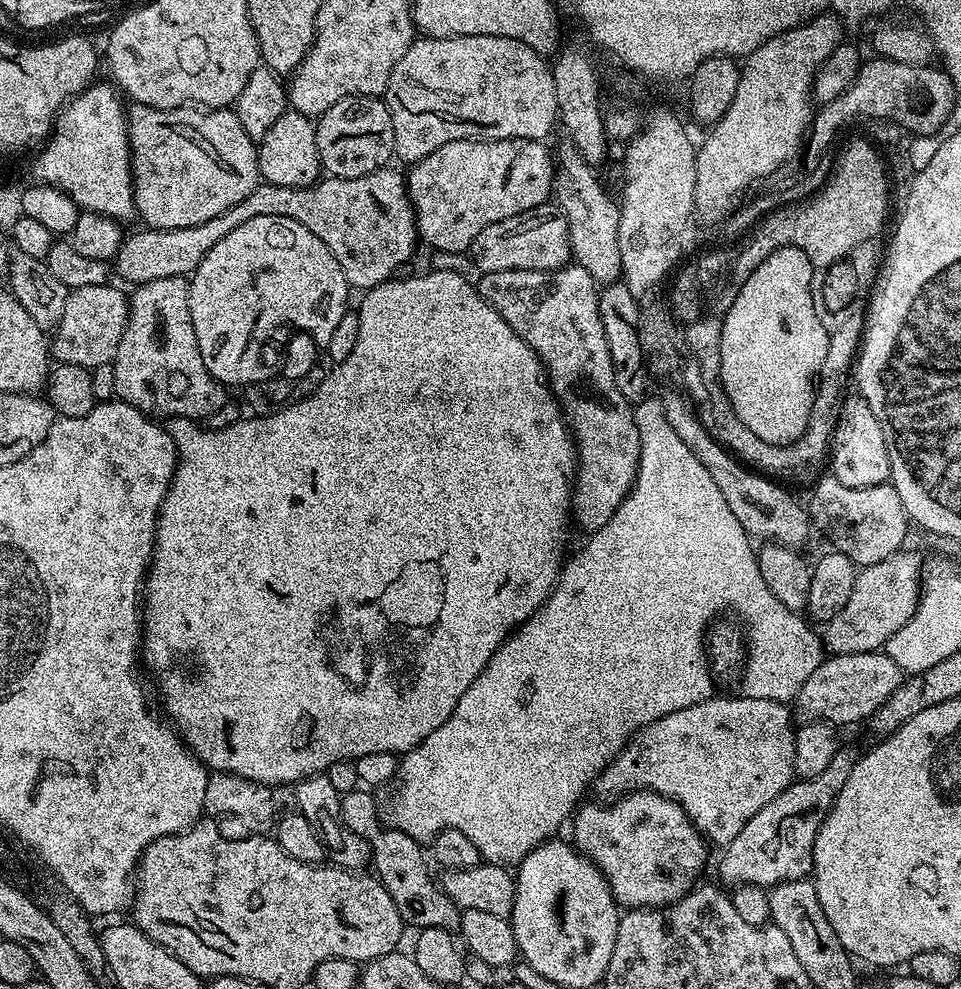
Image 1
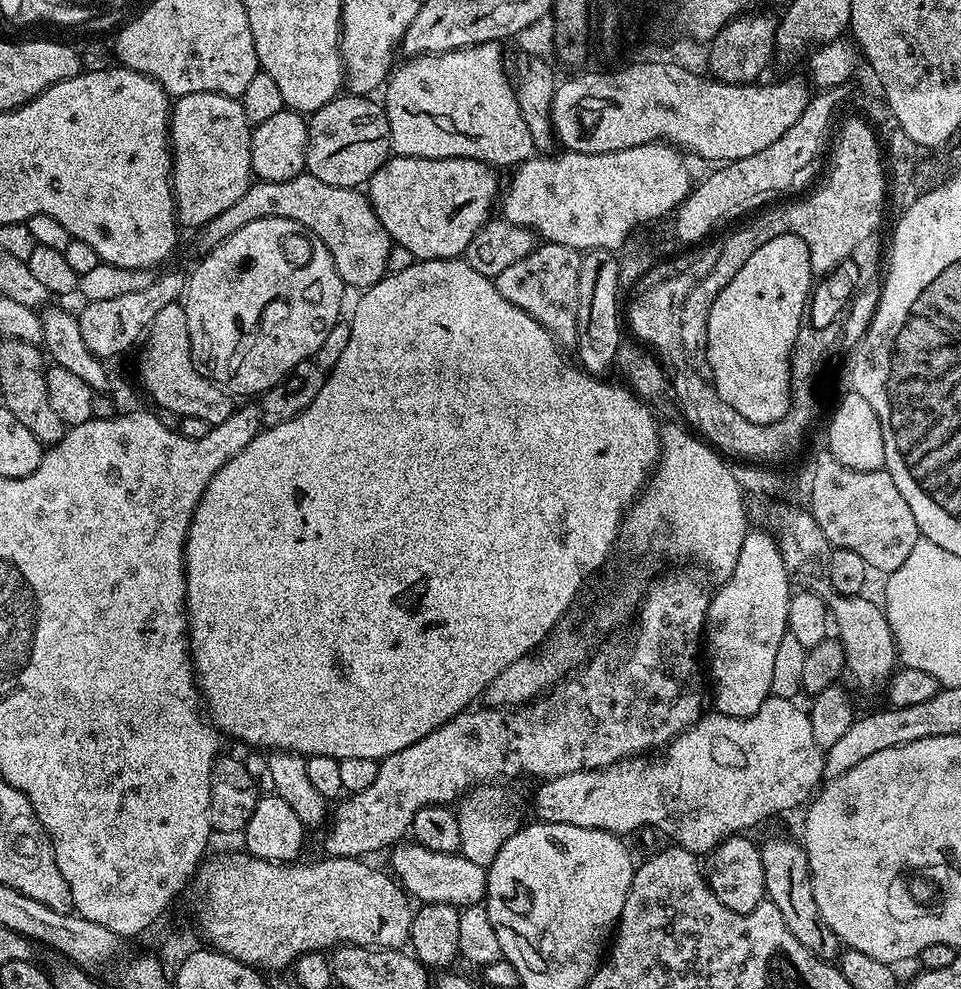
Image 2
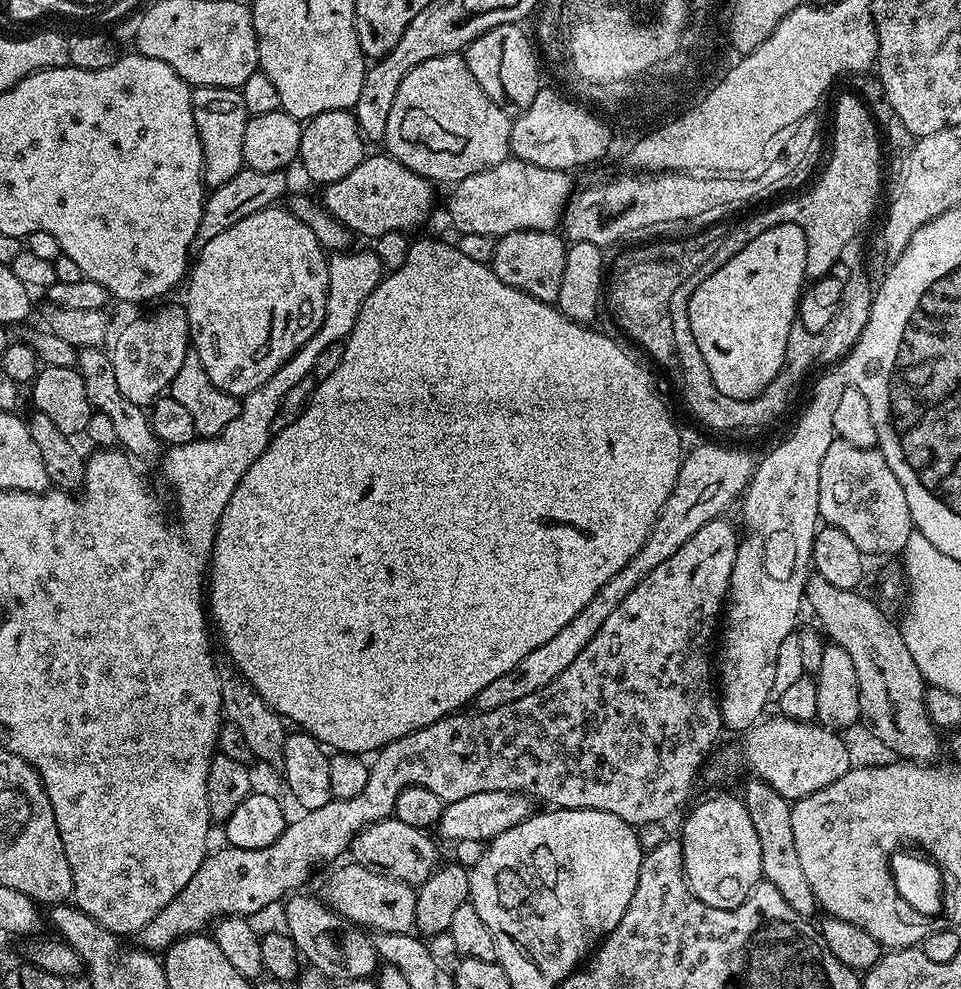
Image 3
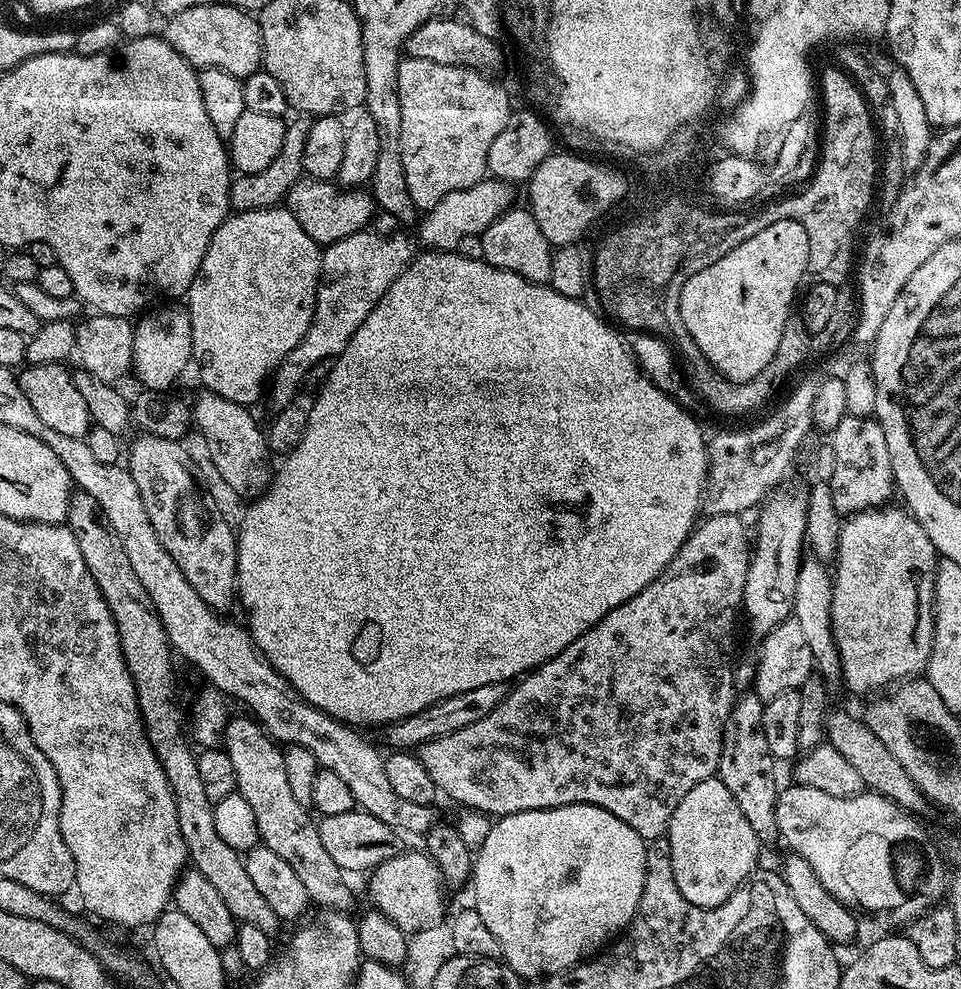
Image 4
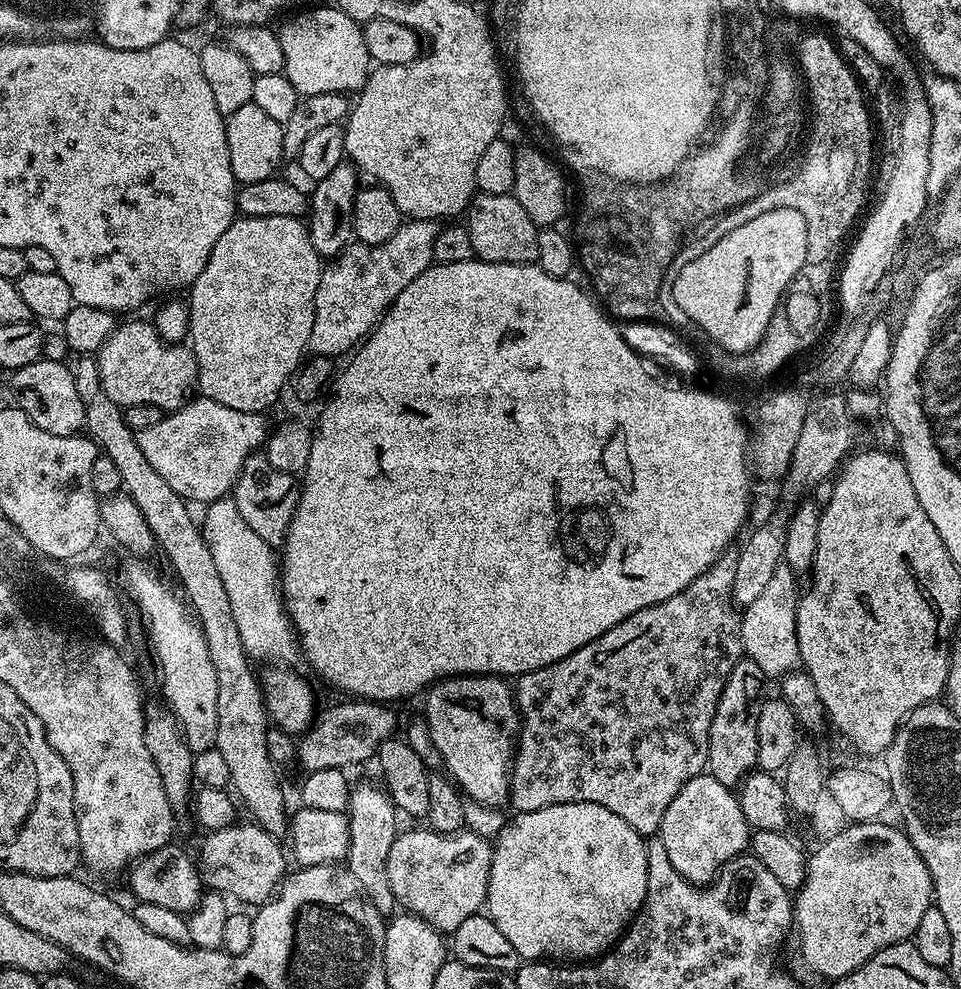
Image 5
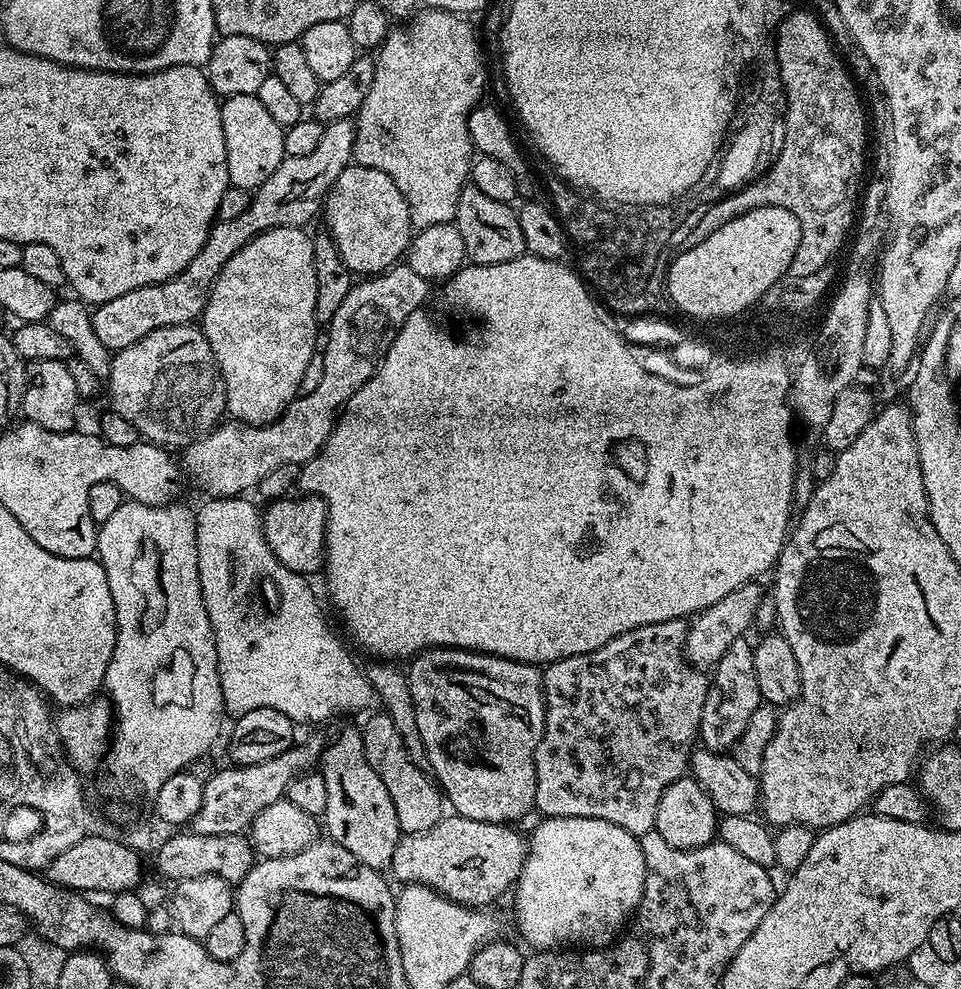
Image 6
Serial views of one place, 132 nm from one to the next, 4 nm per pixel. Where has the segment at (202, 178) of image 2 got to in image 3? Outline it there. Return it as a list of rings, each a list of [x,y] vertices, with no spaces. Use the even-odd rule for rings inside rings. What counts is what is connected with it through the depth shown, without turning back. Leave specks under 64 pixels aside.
[[[193,87],[192,109],[202,142],[204,182],[209,189],[214,189],[222,186],[222,182],[230,182],[230,178],[234,178],[234,174],[238,174],[245,167],[242,137],[246,135],[246,126],[250,119],[246,102],[242,102],[242,94],[234,88]]]

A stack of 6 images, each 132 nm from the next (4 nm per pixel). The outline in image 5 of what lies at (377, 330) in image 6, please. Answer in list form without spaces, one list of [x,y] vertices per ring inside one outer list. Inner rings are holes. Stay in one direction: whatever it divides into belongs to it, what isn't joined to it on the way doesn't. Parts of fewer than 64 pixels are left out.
[[[200,394],[185,402],[177,412],[165,414],[162,422],[137,432],[136,441],[146,462],[158,470],[158,475],[168,483],[170,490],[174,490],[186,502],[197,500],[200,506],[207,506],[213,500],[225,499],[231,493],[245,462],[263,449],[270,435],[270,427],[264,419],[259,412],[230,410],[230,406],[222,406],[222,402],[214,402],[210,397]]]

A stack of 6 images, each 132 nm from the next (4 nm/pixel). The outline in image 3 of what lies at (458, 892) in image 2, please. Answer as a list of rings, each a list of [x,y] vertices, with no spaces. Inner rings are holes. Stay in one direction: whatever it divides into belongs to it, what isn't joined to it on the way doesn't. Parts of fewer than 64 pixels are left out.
[[[395,818],[379,820],[364,828],[356,836],[350,849],[350,856],[355,863],[361,864],[364,868],[371,868],[373,872],[392,876],[404,884],[419,886],[425,884],[438,867],[437,841],[435,839],[432,841],[428,835],[425,829],[406,826],[406,822]]]

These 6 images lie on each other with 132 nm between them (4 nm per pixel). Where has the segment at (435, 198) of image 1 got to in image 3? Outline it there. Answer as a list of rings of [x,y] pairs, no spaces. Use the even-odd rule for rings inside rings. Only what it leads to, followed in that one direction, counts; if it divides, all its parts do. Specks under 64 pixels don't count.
[[[368,154],[365,155],[362,163],[354,166],[354,170],[350,170],[350,174],[346,174],[346,178],[338,178],[338,182],[323,185],[322,207],[337,222],[344,225],[349,233],[357,232],[360,236],[375,238],[390,230],[413,230],[412,228],[418,227],[432,212],[432,188],[434,188],[433,181],[427,180],[425,176],[414,174],[409,168],[402,166],[402,162],[392,159],[391,156]]]

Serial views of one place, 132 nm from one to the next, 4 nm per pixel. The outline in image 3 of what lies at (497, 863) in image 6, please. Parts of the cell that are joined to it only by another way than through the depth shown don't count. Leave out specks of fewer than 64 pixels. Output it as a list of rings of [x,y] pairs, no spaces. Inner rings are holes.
[[[355,862],[341,863],[336,873],[328,880],[328,898],[326,904],[332,911],[343,916],[353,925],[372,932],[408,932],[416,923],[416,892],[413,885],[404,884],[392,876],[383,876],[380,872],[373,872],[371,868],[364,868]]]

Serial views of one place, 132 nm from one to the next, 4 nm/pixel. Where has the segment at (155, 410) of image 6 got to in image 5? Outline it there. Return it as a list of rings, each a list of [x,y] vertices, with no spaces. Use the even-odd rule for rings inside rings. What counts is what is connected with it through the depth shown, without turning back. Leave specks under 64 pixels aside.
[[[147,319],[117,323],[94,359],[110,402],[122,410],[130,406],[153,404],[166,414],[177,412],[193,395],[198,384],[196,356],[191,347],[180,342],[168,343],[160,336],[156,325]]]

